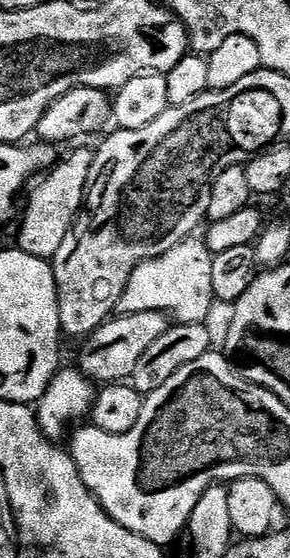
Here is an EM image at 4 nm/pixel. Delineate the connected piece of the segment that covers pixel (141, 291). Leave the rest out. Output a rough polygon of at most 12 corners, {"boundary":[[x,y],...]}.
{"boundary":[[193,236],[138,264],[119,309],[207,323],[212,256]]}

